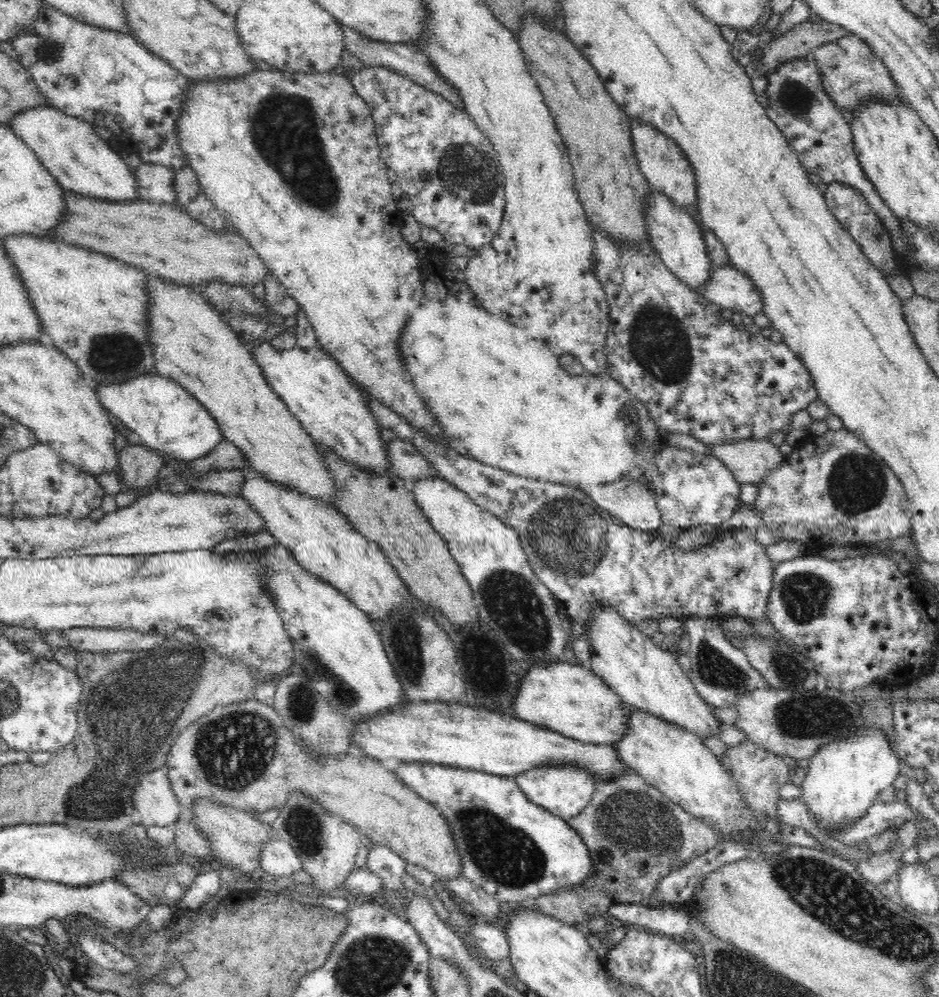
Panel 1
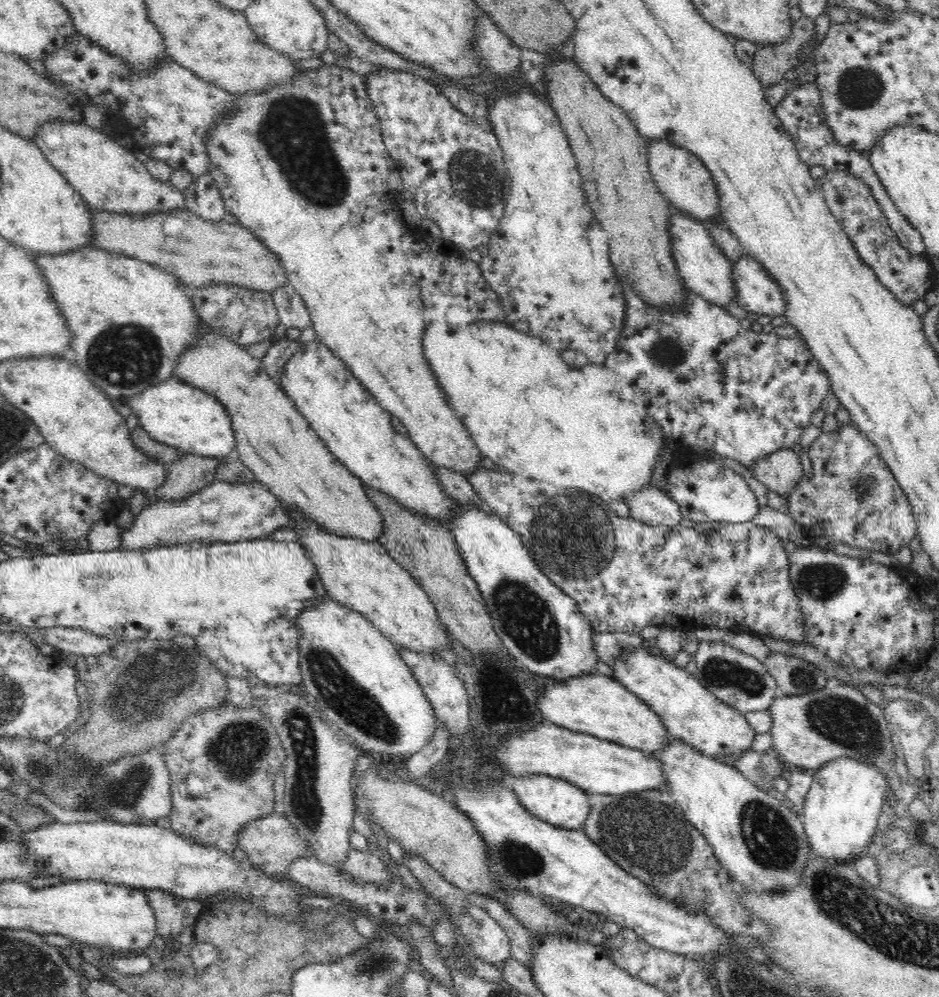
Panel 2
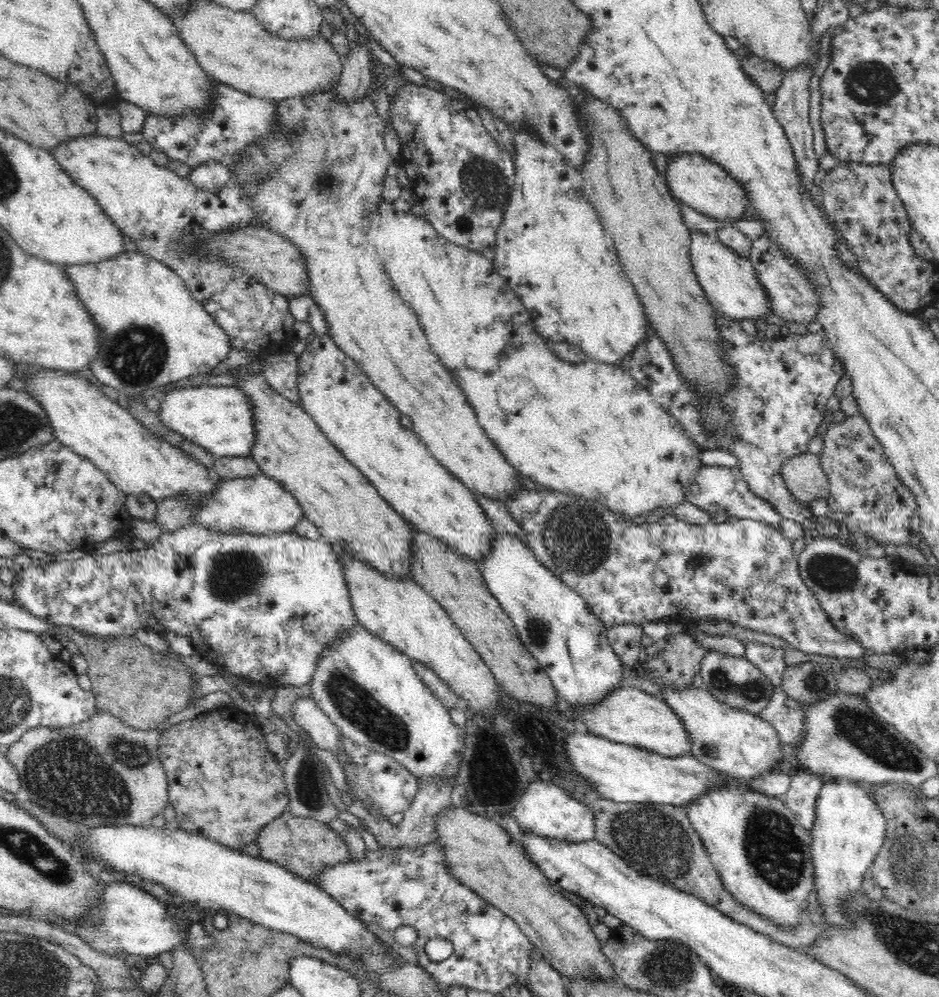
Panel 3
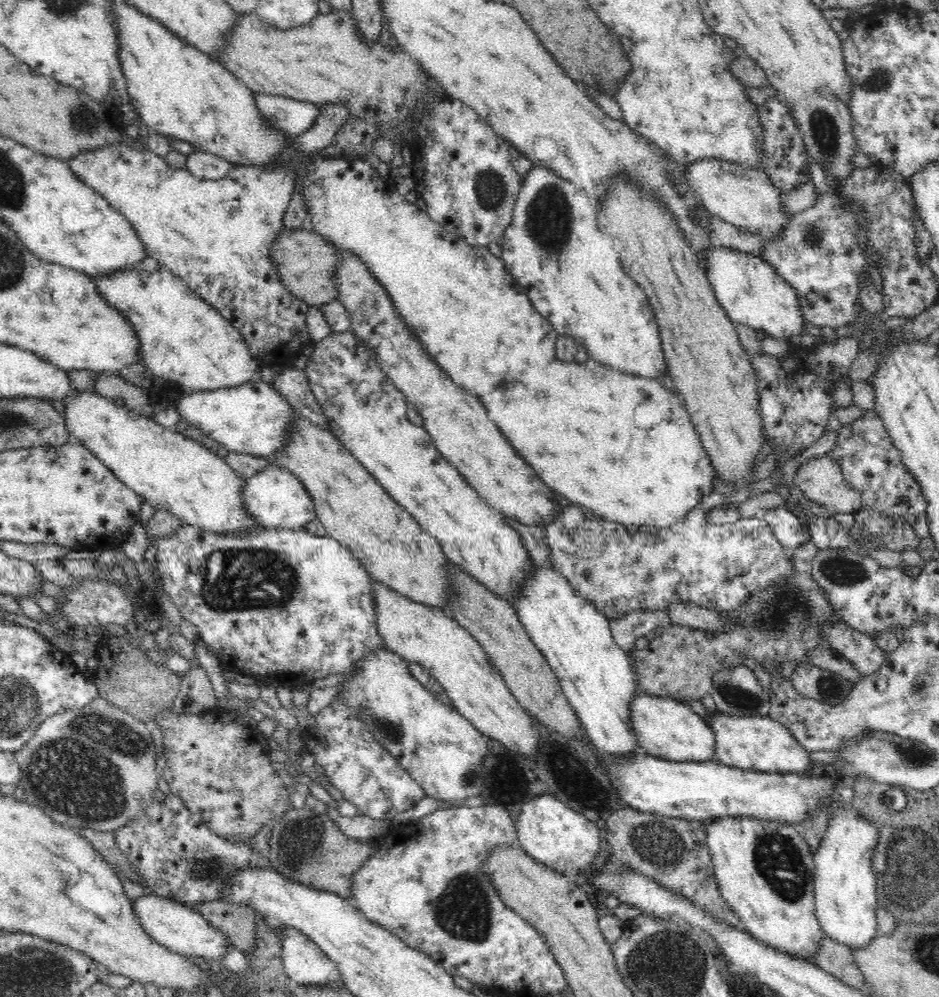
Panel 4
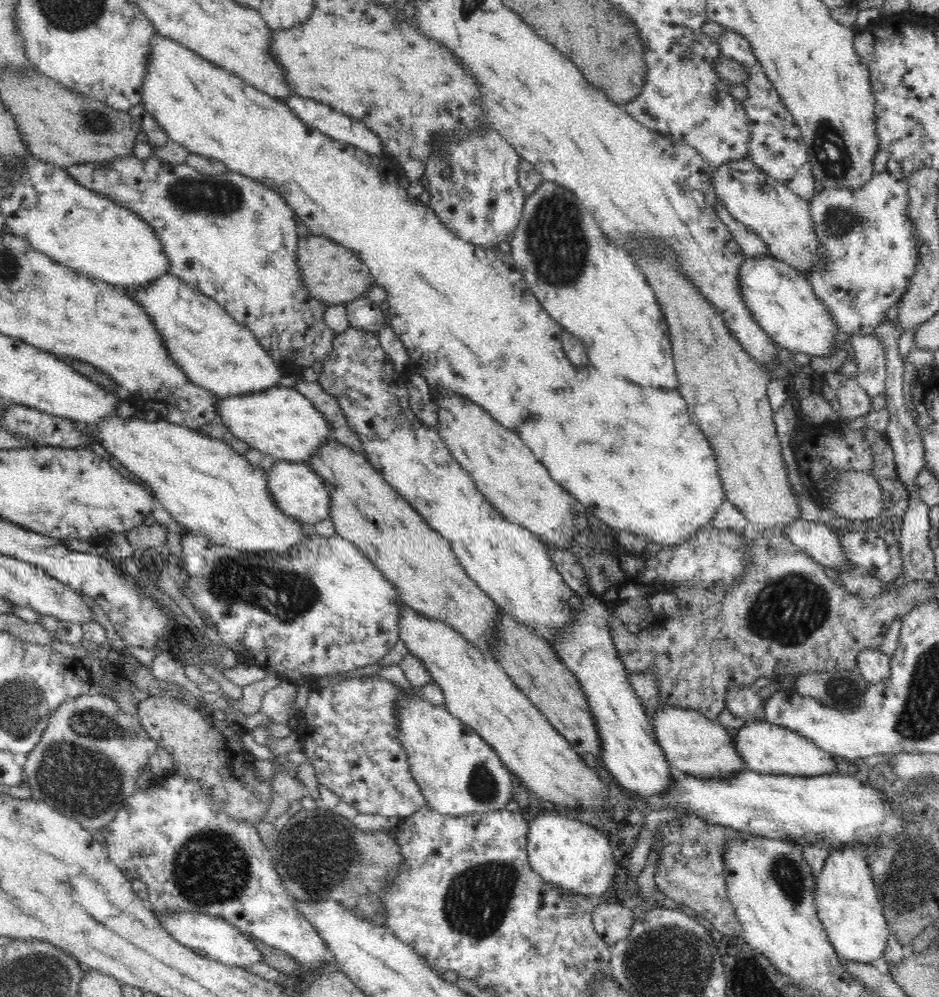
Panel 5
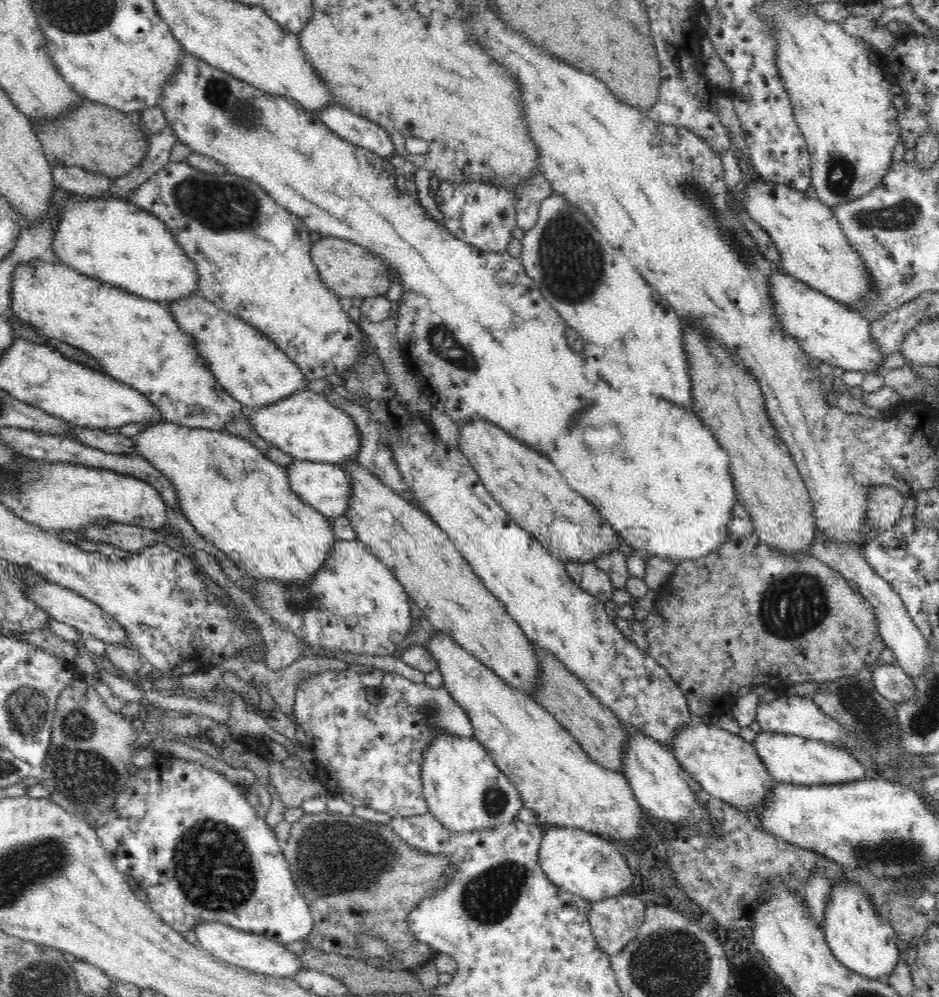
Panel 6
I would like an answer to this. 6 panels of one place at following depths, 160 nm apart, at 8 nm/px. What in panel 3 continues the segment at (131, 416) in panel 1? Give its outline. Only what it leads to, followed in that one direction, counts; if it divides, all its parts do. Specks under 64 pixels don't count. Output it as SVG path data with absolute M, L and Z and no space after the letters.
M209 386L174 389L158 396L159 419L173 432L217 456L248 456L256 435L253 412L246 395L236 386Z

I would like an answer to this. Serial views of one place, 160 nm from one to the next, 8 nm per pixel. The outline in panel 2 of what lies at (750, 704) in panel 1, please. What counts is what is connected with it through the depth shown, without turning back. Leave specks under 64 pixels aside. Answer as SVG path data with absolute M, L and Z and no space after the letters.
M835 679L828 680L824 688L815 690L814 693L807 692L806 694L801 695L784 695L779 693L778 696L773 698L772 704L769 704L767 711L769 712L769 716L772 717L772 728L770 728L769 734L772 737L773 749L777 752L778 756L789 769L795 768L799 770L815 772L824 763L830 762L832 759L850 757L860 759L862 763L872 763L872 765L880 767L880 771L886 772L887 770L895 768L898 757L902 759L902 753L900 753L900 750L895 750L895 742L898 741L898 738L894 736L892 727L885 720L883 709L880 708L877 704L870 702L858 689L854 689L854 687L848 685L840 684Z

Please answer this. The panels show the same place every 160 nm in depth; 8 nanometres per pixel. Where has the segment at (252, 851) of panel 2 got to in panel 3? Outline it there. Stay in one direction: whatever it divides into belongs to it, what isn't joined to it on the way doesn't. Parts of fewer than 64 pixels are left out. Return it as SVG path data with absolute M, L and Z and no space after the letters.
M285 810L278 818L272 819L256 834L262 859L283 866L288 872L311 882L317 882L319 872L326 866L350 861L350 853L345 839L340 837L330 825L313 818L294 816Z

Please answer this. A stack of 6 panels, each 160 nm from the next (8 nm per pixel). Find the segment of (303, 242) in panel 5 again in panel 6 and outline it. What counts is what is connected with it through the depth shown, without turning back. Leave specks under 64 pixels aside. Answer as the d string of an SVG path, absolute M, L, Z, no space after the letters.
M321 237L312 243L310 256L321 281L344 302L350 299L386 296L394 272L377 254L341 238Z

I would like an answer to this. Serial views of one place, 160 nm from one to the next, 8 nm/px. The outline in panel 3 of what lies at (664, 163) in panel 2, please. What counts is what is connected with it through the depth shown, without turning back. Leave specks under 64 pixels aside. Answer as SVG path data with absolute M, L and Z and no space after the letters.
M684 153L667 157L664 177L673 197L700 211L700 214L728 222L749 217L745 187L734 180L727 170L710 161L709 158L701 156L700 153Z

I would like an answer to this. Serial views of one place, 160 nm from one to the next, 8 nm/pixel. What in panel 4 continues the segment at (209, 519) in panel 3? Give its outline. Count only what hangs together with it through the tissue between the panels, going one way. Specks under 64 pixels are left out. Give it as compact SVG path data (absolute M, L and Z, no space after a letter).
M271 464L269 468L246 479L243 503L250 517L254 517L266 529L299 530L316 519L314 503L300 478Z

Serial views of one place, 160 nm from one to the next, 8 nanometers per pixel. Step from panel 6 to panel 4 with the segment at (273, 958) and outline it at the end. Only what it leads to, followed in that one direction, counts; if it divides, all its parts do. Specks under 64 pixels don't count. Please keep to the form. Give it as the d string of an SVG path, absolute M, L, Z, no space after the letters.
M146 892L133 900L134 914L148 937L166 949L184 957L206 957L223 962L227 948L232 946L228 937L219 928L210 926L210 923L197 912L184 904L168 900Z

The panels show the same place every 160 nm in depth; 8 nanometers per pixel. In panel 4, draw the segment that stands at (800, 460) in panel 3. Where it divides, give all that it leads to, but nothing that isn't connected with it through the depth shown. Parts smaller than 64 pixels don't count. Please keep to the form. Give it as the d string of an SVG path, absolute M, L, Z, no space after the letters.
M827 455L802 464L791 483L803 496L833 514L856 514L861 509L862 495L844 481L840 466Z

